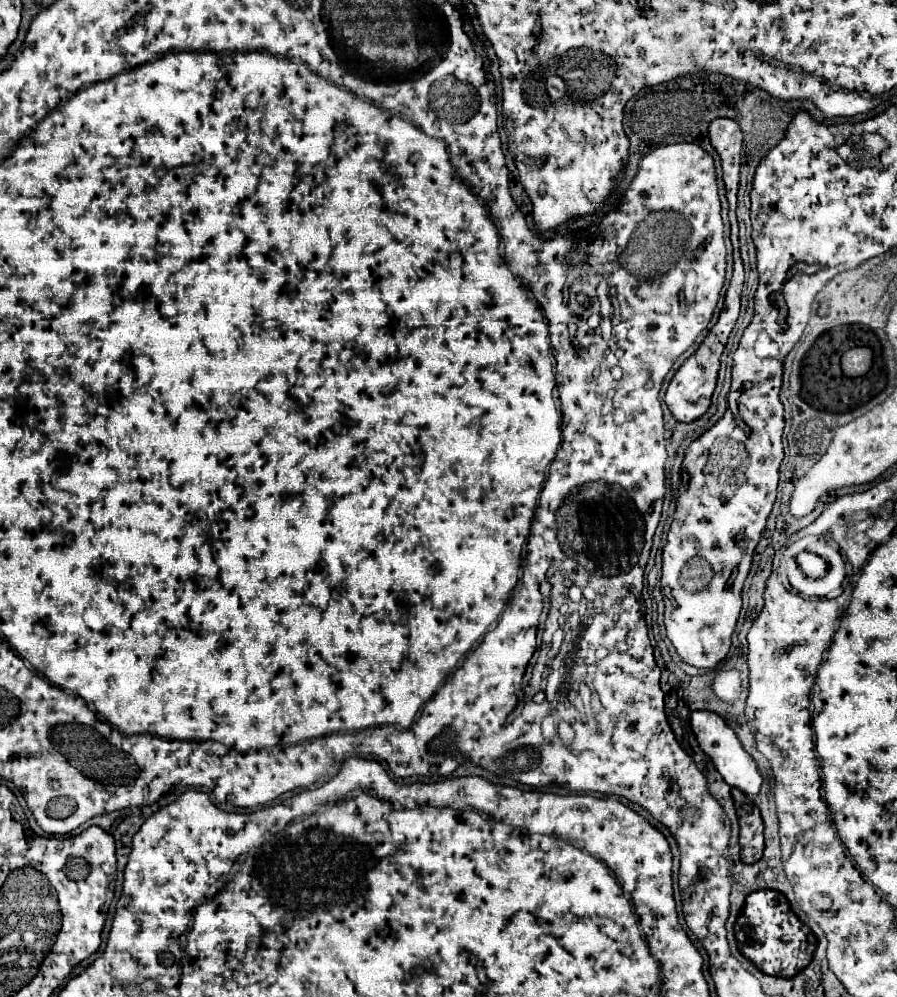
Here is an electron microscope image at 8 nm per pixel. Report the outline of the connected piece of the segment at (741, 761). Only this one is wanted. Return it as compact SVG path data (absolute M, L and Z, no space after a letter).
M693 711L691 713L691 729L693 729L693 733L699 741L699 747L711 757L713 765L721 773L725 783L731 785L731 787L741 789L749 799L753 799L761 789L763 777L759 775L753 757L749 753L745 753L745 749L741 747L741 743L737 739L737 735L733 733L733 729L713 711Z

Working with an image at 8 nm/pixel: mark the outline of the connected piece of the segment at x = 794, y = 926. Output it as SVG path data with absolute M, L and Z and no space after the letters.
M771 889L755 891L747 897L735 923L735 937L743 957L773 977L795 977L801 973L811 963L817 945L813 931L791 911L785 895Z

